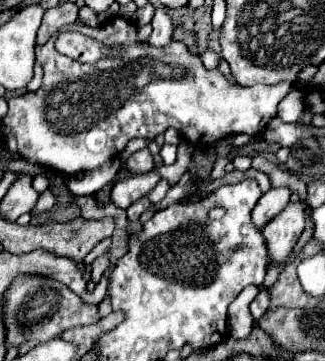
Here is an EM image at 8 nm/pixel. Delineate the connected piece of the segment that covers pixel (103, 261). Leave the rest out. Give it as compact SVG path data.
M99 256L95 262L93 262L93 270L91 270L91 278L95 280L95 282L99 282L101 280L101 276L105 274L105 270L109 268L109 256Z

